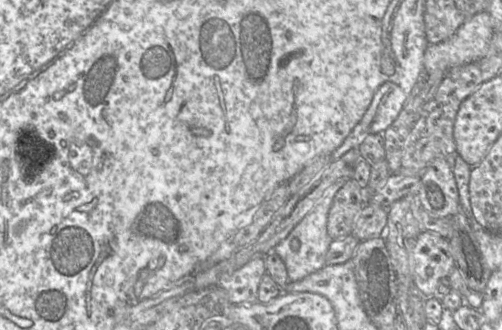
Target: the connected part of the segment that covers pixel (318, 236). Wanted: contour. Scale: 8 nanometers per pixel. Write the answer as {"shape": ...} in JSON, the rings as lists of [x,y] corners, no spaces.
{"shape":[[[341,177],[328,187],[312,211],[272,250],[284,262],[290,282],[302,280],[326,266],[326,254],[332,242],[327,232],[328,213],[336,193],[349,179]]]}

